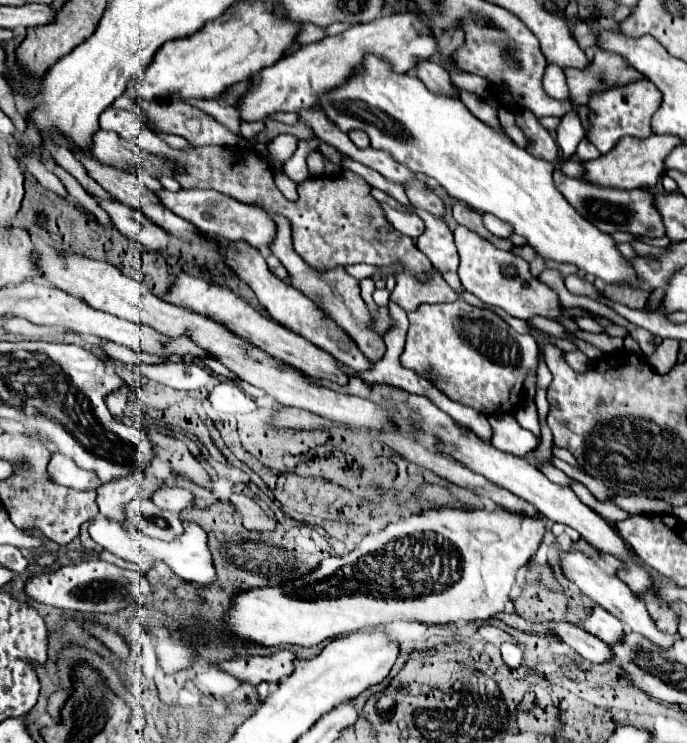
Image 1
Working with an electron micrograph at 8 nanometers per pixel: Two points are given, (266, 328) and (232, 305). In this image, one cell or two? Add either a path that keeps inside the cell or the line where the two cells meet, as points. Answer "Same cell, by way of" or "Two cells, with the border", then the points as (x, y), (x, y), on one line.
Same cell, by way of (250, 316)

